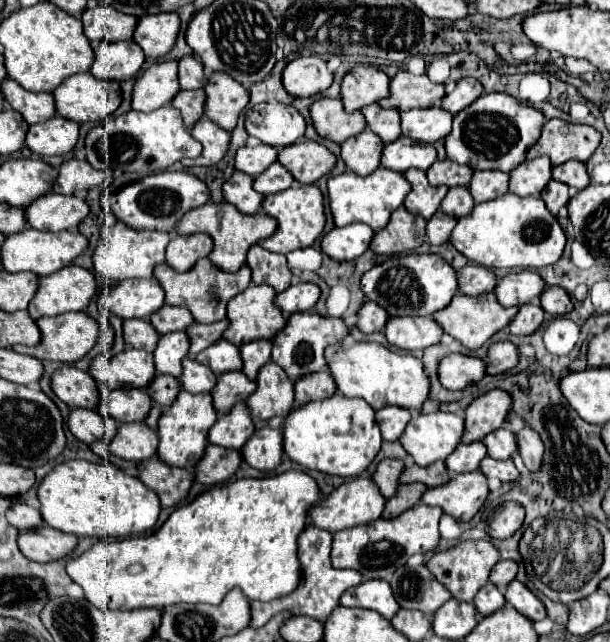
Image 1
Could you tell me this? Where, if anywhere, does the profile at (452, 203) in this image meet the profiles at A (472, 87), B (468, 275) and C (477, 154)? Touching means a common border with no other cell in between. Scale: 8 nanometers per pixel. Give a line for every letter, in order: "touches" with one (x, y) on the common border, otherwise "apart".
A: apart
B: apart
C: apart

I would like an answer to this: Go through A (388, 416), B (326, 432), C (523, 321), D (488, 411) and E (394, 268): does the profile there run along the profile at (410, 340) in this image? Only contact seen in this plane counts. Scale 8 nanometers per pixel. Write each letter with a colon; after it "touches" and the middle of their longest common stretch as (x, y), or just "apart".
A: apart
B: apart
C: apart
D: apart
E: touches (411, 316)

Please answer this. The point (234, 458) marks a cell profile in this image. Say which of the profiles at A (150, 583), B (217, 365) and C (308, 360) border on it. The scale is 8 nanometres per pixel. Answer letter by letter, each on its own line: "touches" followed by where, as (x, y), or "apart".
A: touches (219, 483)
B: apart
C: apart

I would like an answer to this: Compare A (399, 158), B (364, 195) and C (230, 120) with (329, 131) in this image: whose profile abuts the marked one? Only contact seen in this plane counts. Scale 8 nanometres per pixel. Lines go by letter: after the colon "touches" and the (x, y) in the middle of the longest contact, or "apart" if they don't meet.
A: apart
B: apart
C: apart

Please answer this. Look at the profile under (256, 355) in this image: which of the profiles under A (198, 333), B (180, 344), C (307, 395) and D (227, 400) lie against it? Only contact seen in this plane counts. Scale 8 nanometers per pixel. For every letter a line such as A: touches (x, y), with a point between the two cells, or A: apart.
A: apart
B: apart
C: apart
D: touches (247, 376)

